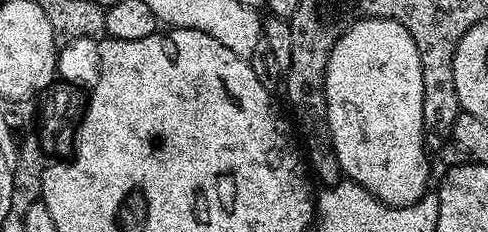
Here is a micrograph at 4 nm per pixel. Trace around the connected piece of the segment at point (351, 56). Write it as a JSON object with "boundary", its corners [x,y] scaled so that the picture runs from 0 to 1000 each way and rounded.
{"boundary":[[[746,73],[742,91],[723,103],[691,172],[666,293],[666,509],[674,517],[674,595],[682,603],[682,647],[691,672],[691,698],[701,750],[713,776],[736,789],[752,823],[760,823],[764,841],[775,849],[787,884],[803,884],[805,892],[846,884],[859,853],[881,828],[879,677],[871,664],[875,560],[867,513],[867,272],[859,237],[859,203],[850,185],[850,168],[834,134],[834,116],[826,116],[826,99],[791,73]]]}

